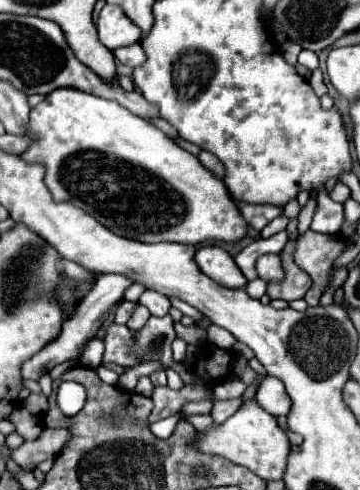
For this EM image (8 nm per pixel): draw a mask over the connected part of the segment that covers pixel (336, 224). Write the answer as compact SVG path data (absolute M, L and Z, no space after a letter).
M324 186L318 190L318 198L316 198L316 212L310 224L310 230L322 232L322 234L336 234L340 230L344 222L344 212L342 206L336 204L334 200L330 200L330 196L326 194Z

